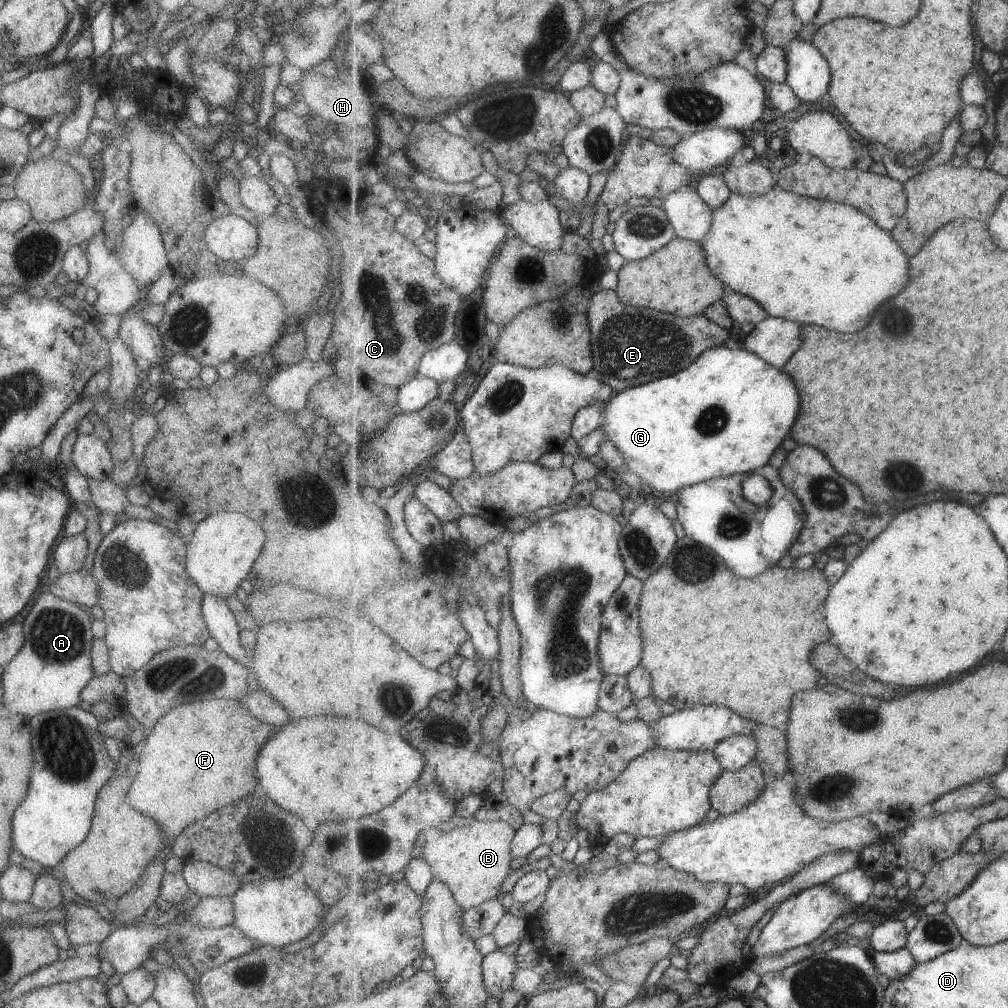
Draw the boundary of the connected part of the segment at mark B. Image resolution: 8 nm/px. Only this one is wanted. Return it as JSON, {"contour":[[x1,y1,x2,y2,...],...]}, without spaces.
{"contour":[[477,821,440,833,435,841,421,842,418,852,431,866,434,879,447,884,465,910,502,896,501,886,511,874,512,843,516,830,504,821]]}

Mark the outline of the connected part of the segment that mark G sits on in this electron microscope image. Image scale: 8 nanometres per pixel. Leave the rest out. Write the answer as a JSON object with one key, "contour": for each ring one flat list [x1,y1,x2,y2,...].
{"contour":[[721,345,706,351,698,360,695,360,686,370,662,377,659,380,653,380,649,384,644,383,643,386,635,386,621,393,613,394,607,402,605,409,604,422,601,430,607,434,607,439,617,448,623,455,623,460,627,464,630,472,639,477,640,481,647,485,657,496,666,494,675,494,683,487,689,487,707,480,717,479,720,477,729,477,736,473,751,474,757,468,765,467,769,460,772,460,773,454,777,448,781,447,781,442,785,440,785,436,789,435,797,416,799,416,799,392,795,388,795,382,769,364,768,361,762,360,759,356,748,352,747,350,733,350,727,346]]}

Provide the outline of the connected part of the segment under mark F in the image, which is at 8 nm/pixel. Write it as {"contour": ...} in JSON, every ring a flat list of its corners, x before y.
{"contour":[[212,699,193,704,181,704,171,708,162,715,157,723,148,732,144,739,145,746,139,756,139,770,129,786,126,795,126,804,141,815,153,820,160,829,164,839,164,847,143,868,141,877,133,888,117,900,116,908,107,915,108,919,116,919,120,923,131,924,133,919,142,918,147,908,159,897,159,886,166,872,164,863,171,855,174,839,193,822,206,818,211,812,220,810,226,805,232,804,237,798,243,798,253,792,255,782,255,756,259,752,259,746,273,736,273,730,269,730,269,724,263,724,259,720,249,716,239,701,234,699]]}

